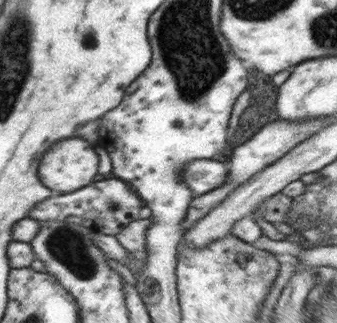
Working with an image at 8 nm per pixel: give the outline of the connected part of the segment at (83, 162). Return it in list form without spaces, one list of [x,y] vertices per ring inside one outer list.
[[[80,138],[52,146],[40,162],[40,180],[56,193],[70,193],[94,182],[98,176],[98,154]]]

